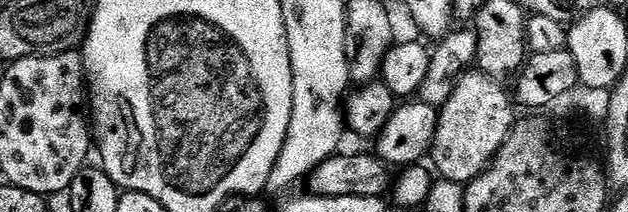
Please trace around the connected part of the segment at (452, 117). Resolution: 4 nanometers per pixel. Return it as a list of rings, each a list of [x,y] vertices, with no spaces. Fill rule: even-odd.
[[[471,69],[465,74],[461,76],[454,84],[454,92],[452,93],[452,97],[448,97],[448,101],[444,104],[444,106],[438,112],[438,124],[436,125],[436,137],[434,138],[434,146],[430,148],[429,158],[431,160],[434,159],[434,163],[432,162],[432,167],[435,172],[441,178],[447,179],[448,181],[452,181],[453,183],[461,183],[463,185],[471,183],[473,179],[475,179],[481,171],[485,171],[487,167],[490,166],[490,161],[493,159],[494,154],[501,149],[504,145],[504,141],[506,138],[510,136],[511,131],[514,130],[514,125],[516,122],[516,116],[514,116],[514,107],[515,104],[512,102],[510,104],[510,99],[506,96],[506,91],[501,82],[495,81],[493,79],[488,78],[487,75],[482,74],[481,71],[477,69]]]

